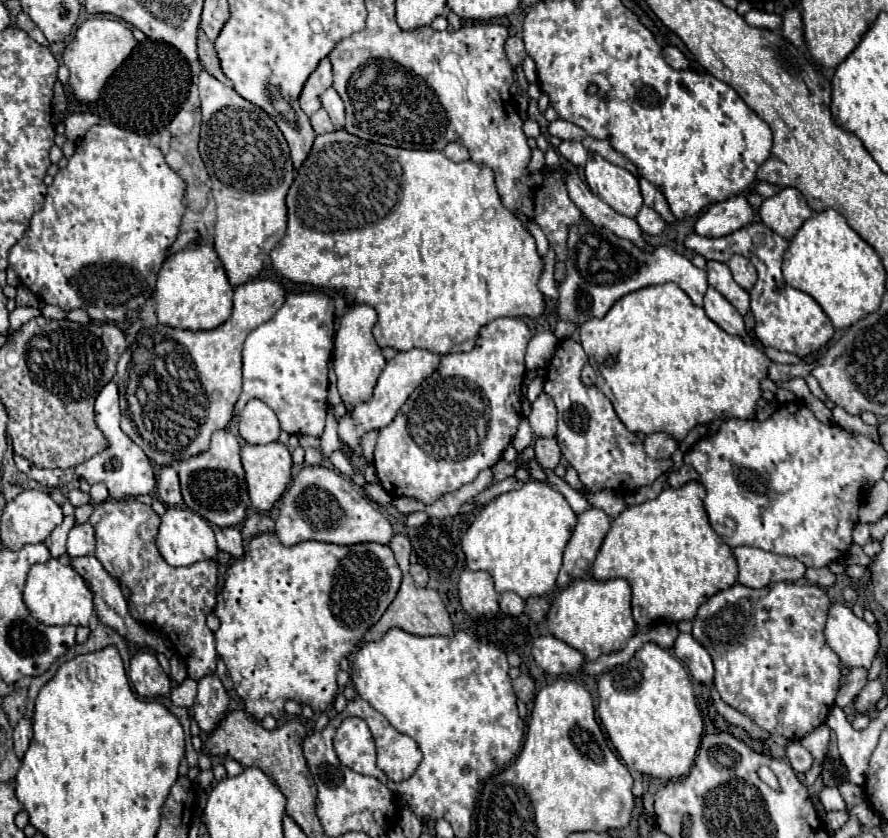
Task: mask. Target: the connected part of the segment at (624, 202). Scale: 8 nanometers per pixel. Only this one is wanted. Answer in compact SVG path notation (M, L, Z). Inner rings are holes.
M590 154L586 164L586 182L590 190L604 200L618 214L634 218L642 208L642 194L638 186L638 178L604 160L600 154Z

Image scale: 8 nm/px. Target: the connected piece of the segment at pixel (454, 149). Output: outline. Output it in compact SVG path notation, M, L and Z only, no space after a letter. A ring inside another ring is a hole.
M458 142L448 144L448 146L444 148L444 154L446 154L450 160L454 160L454 162L462 162L462 160L468 160L468 158L470 158L468 150L466 150L462 144L458 144Z

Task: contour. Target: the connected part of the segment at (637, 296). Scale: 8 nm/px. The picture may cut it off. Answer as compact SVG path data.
M674 282L646 286L622 296L604 318L592 318L580 328L580 340L592 368L598 372L598 388L610 398L622 424L630 432L668 432L676 440L682 440L696 424L718 418L754 418L760 380L766 378L770 366L770 358L762 348L724 332Z

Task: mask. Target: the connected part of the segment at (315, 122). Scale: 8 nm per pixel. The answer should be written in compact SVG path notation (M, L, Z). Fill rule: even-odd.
M320 108L316 114L310 116L310 122L312 122L312 128L316 130L316 134L326 134L326 132L334 132L334 124L330 122L328 114L324 108Z

